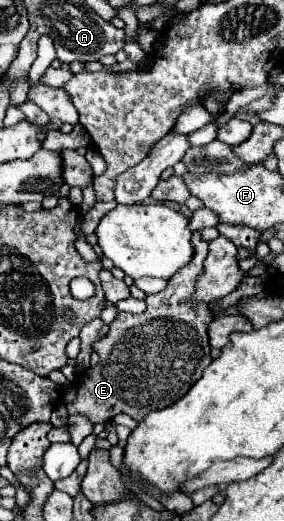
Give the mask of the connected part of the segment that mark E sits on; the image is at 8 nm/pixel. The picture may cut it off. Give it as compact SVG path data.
M198 231L192 235L194 255L188 265L184 265L166 285L164 291L146 295L146 311L140 315L132 313L118 313L118 317L110 323L110 331L94 343L94 351L100 357L100 363L88 371L84 371L78 383L78 397L68 403L68 413L82 413L92 423L108 423L114 415L126 413L136 421L142 421L150 411L164 409L184 397L184 393L200 379L202 371L210 365L210 345L208 345L208 325L212 323L214 315L210 305L192 305L184 297L194 293L194 287L204 271L204 261L208 255L208 243L200 239Z

